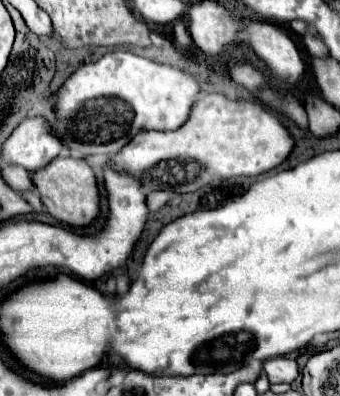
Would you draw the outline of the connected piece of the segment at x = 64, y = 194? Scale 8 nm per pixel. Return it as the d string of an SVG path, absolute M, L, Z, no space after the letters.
M55 157L45 169L31 173L31 177L33 177L35 189L41 195L45 211L57 221L71 227L83 227L83 225L89 225L99 215L97 181L91 167L83 159Z

